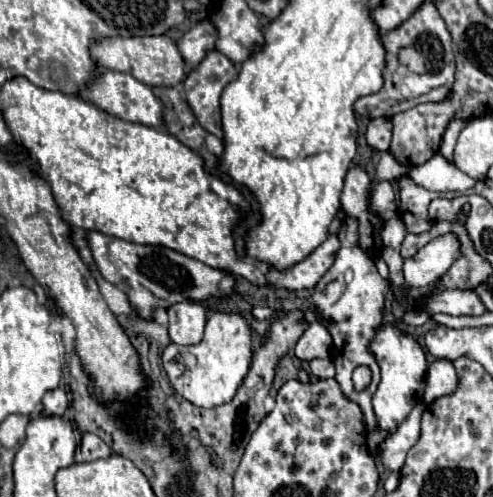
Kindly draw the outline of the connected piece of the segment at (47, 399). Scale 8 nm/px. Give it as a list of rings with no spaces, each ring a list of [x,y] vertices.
[[[57,387],[57,389],[49,391],[49,393],[45,393],[45,397],[43,397],[43,413],[63,417],[63,413],[67,409],[67,403],[69,403],[67,393],[61,387]]]

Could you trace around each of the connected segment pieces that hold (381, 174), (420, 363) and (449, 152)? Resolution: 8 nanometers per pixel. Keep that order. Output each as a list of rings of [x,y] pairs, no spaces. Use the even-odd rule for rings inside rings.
[[[389,151],[381,153],[381,159],[379,159],[379,165],[377,165],[377,173],[375,173],[375,179],[371,183],[371,187],[375,187],[377,181],[391,181],[391,179],[399,179],[407,173],[407,167],[403,167],[401,163],[397,163],[393,159],[393,155]]]
[[[385,325],[377,331],[375,339],[371,341],[371,353],[377,357],[381,367],[381,383],[373,395],[373,409],[379,421],[375,433],[367,437],[367,445],[377,449],[383,437],[389,431],[395,431],[397,425],[409,415],[409,411],[423,399],[425,391],[425,375],[427,375],[427,357],[415,337],[401,331],[397,325]]]
[[[451,119],[451,123],[447,125],[445,133],[443,133],[443,141],[441,141],[441,147],[439,147],[439,153],[447,159],[447,161],[453,161],[453,149],[455,149],[455,143],[457,143],[457,137],[459,133],[467,127],[467,119]]]

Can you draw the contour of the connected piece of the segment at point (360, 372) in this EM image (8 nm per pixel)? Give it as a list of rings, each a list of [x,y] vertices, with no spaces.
[[[361,365],[353,371],[353,383],[355,383],[355,391],[363,391],[365,387],[369,387],[371,383],[371,369]]]

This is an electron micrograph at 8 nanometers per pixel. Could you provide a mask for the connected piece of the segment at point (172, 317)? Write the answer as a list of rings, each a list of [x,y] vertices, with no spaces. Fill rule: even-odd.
[[[175,303],[169,313],[169,337],[179,345],[195,345],[203,339],[207,309],[199,303]]]

